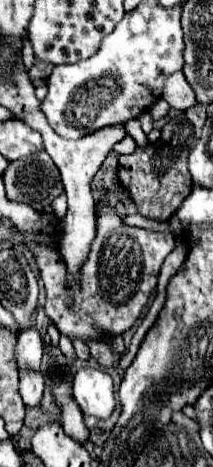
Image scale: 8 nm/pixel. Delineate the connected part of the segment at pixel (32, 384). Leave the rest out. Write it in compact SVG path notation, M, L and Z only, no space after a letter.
M23 370L23 372L19 372L19 378L21 378L19 394L21 394L23 402L27 406L41 404L41 396L43 396L43 388L45 388L43 374L41 372L33 372L33 370Z

